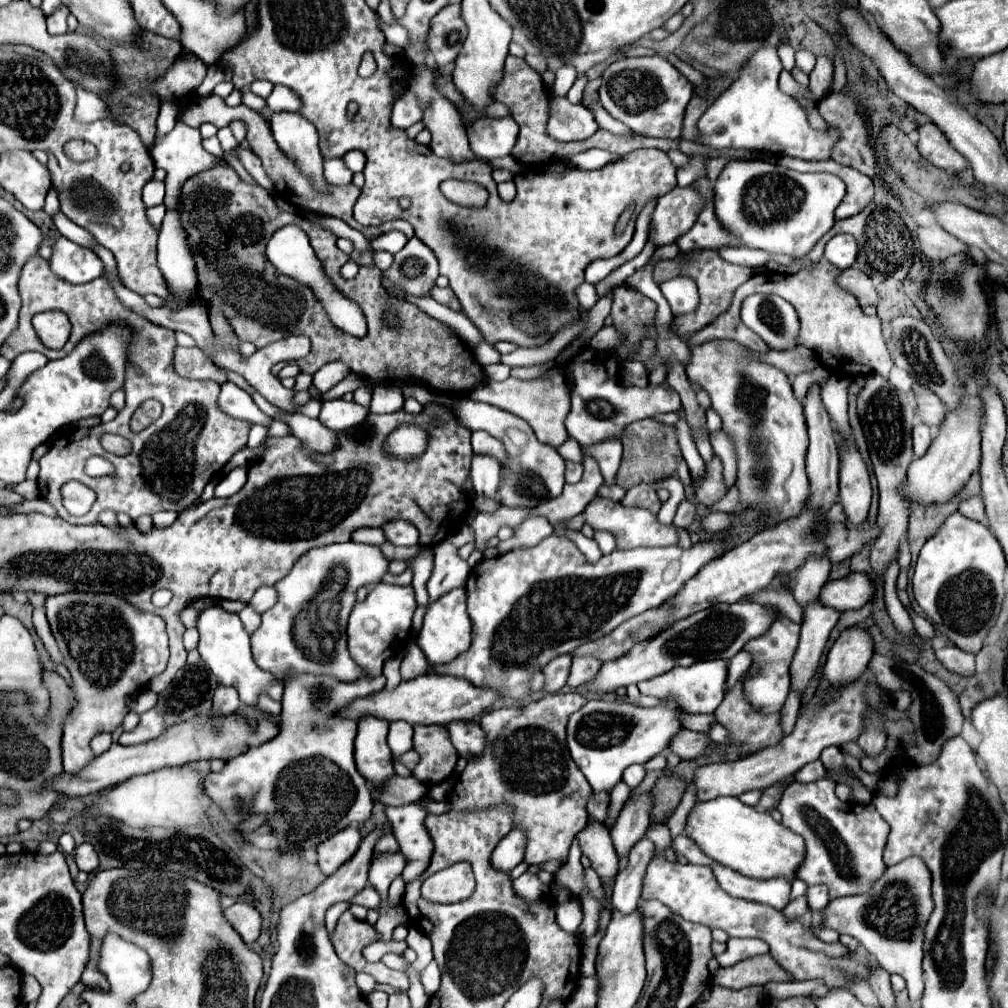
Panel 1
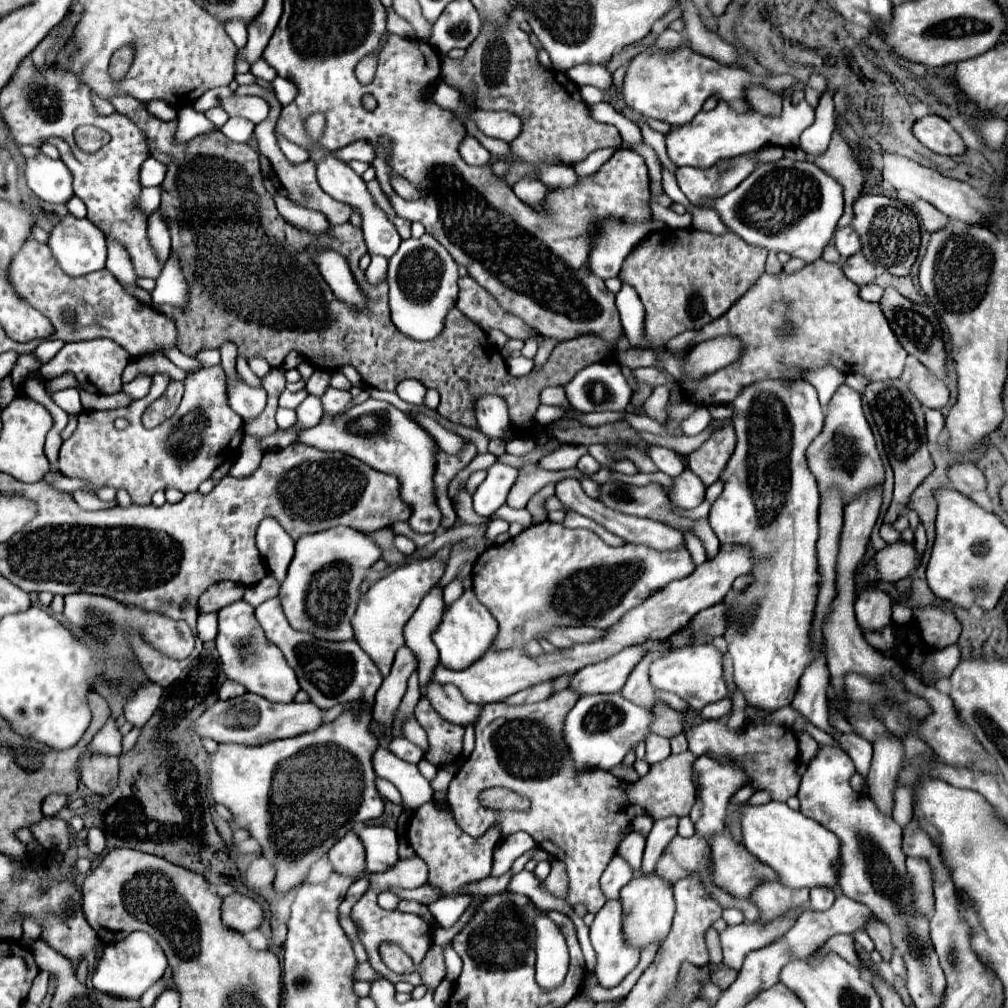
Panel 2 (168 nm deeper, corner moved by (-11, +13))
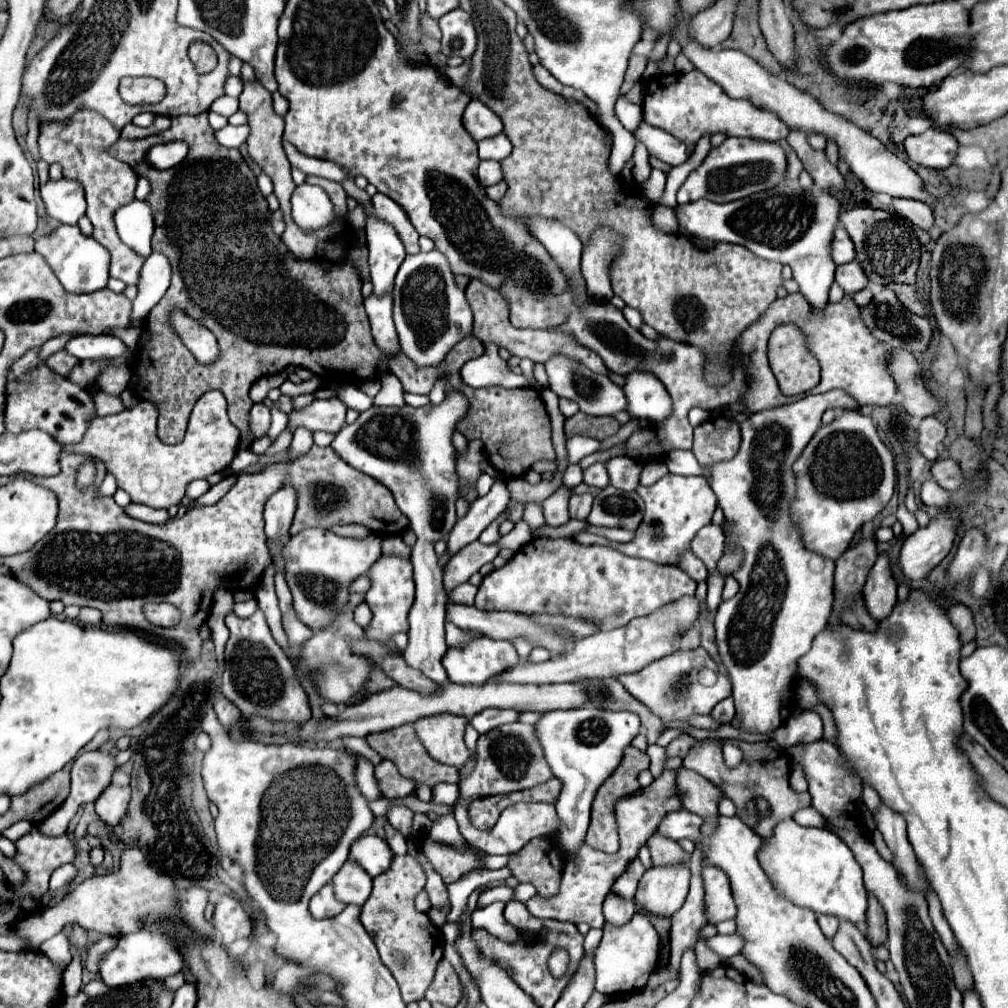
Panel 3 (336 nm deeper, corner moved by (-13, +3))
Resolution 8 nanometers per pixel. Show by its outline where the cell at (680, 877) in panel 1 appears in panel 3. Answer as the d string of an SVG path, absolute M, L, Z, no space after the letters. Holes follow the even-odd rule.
M655 832L647 840L647 846L651 850L653 866L665 866L665 864L677 864L677 862L687 862L689 860L689 854L683 852L677 842L661 836L659 832Z

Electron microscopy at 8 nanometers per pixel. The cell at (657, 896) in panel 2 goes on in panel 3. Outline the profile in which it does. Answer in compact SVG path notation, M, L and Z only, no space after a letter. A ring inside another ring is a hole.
M669 864L649 868L637 888L635 904L659 916L673 916L685 902L691 872L687 864Z

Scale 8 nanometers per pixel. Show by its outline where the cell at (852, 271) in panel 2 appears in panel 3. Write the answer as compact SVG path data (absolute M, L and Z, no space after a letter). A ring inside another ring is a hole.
M857 260L837 266L835 280L837 280L837 284L845 290L845 294L855 294L855 292L859 292L861 288L865 288L867 282L869 282L867 276L861 272L861 266L857 264Z

